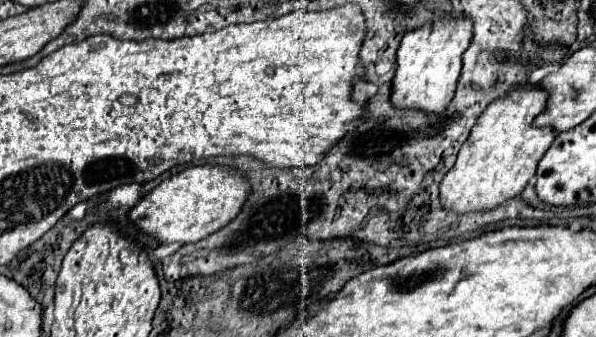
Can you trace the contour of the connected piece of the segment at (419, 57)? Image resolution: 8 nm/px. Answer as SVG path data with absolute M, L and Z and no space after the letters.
M471 17L437 19L433 23L425 23L421 27L407 31L397 49L397 73L393 77L393 95L391 95L393 105L399 109L421 109L427 113L443 113L455 95L455 85L459 81L461 65L463 65L461 57L463 57L465 49L469 47L471 37L473 37Z

